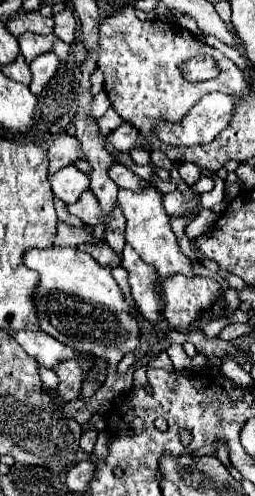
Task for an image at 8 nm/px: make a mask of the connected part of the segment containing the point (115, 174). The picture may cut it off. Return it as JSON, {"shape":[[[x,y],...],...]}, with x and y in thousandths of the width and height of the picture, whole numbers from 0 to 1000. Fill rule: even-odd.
{"shape":[[[471,329],[431,337],[431,361],[463,373],[463,381],[502,381],[502,385],[549,385],[573,373],[588,373],[565,361],[549,361],[525,345],[510,345],[502,337],[486,337]]]}

